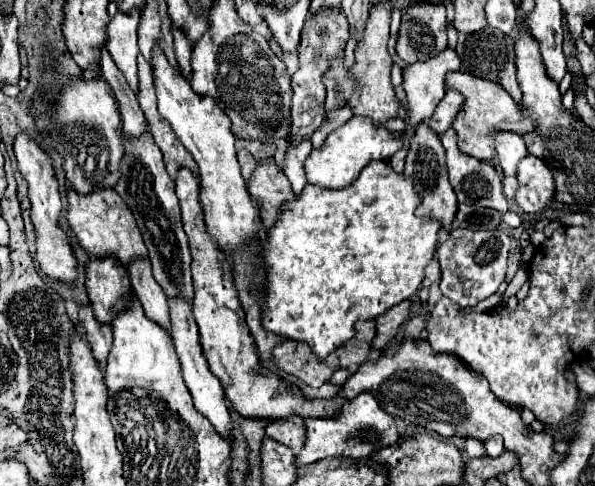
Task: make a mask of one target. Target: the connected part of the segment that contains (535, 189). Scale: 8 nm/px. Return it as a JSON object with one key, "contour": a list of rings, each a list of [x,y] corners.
{"contour":[[[524,157],[518,165],[518,183],[520,189],[516,193],[516,203],[526,213],[542,211],[554,197],[554,177],[552,169],[538,157]]]}

